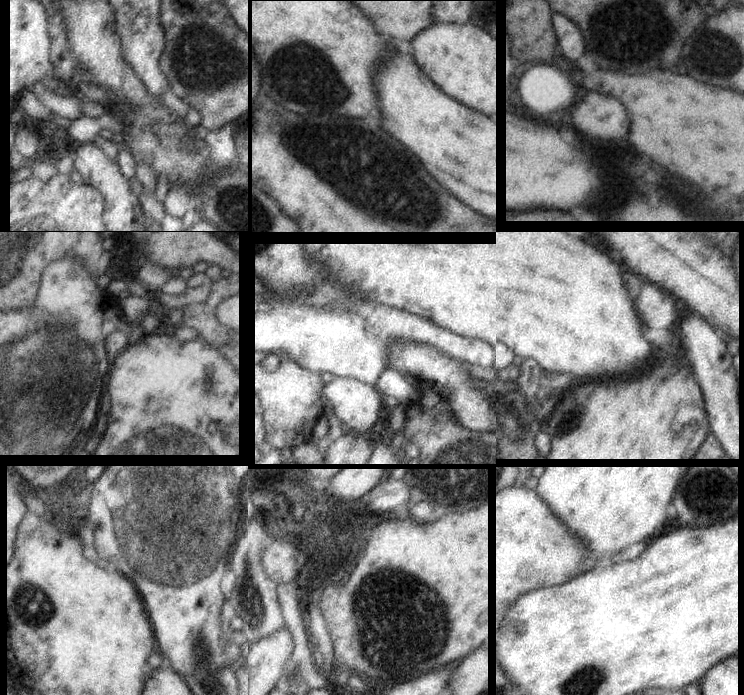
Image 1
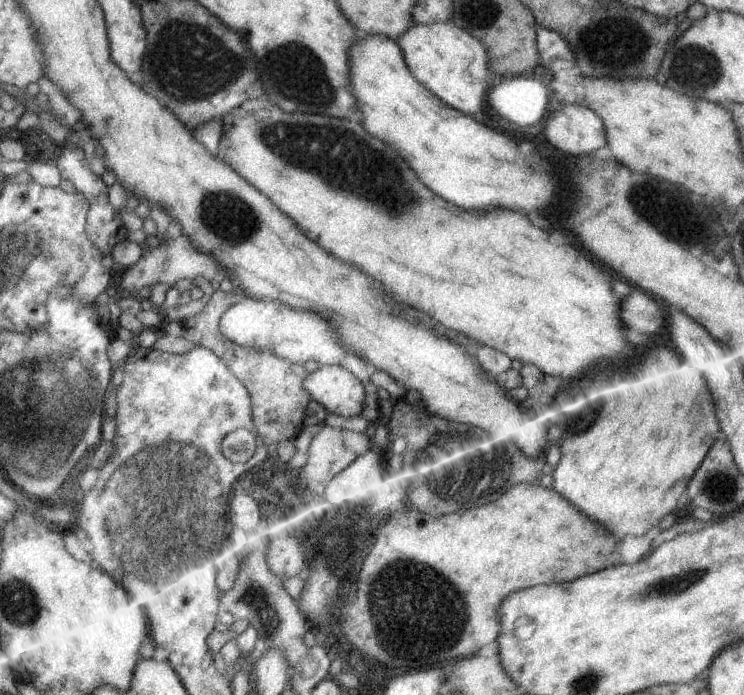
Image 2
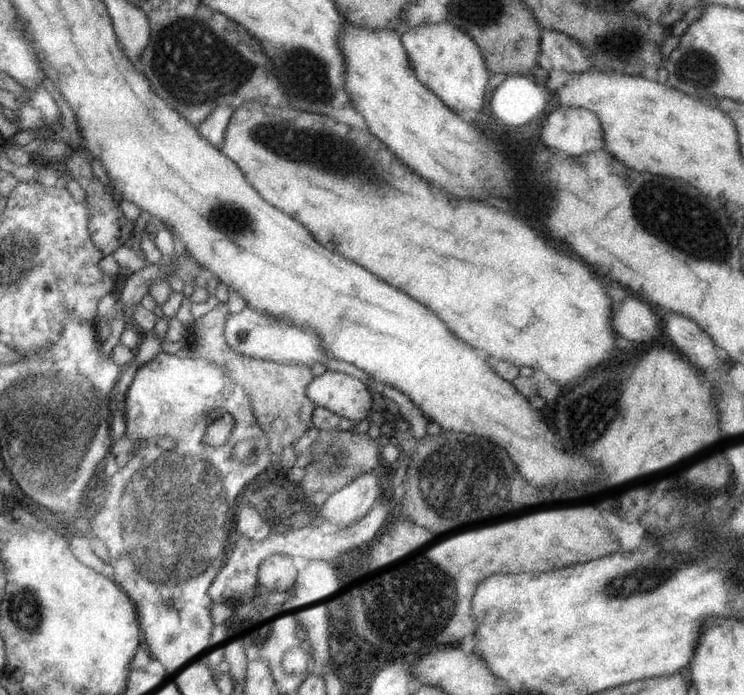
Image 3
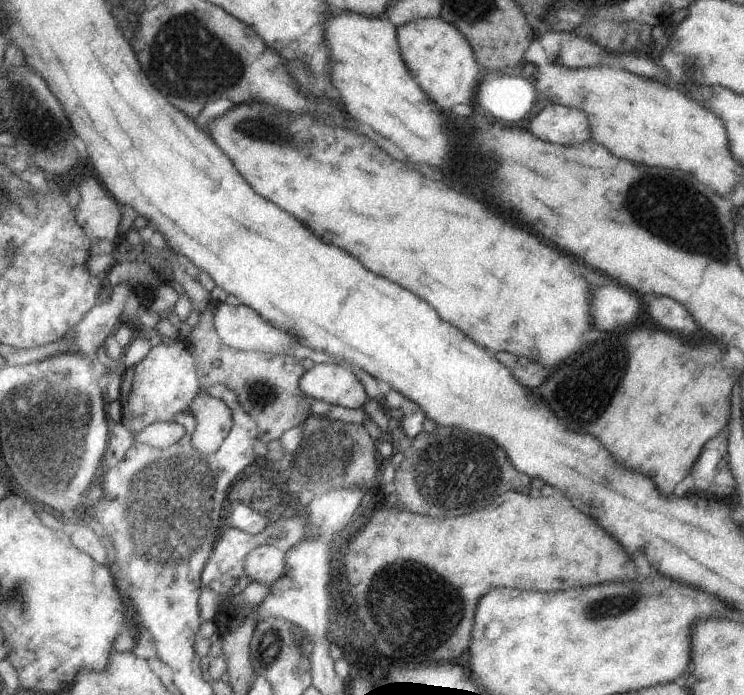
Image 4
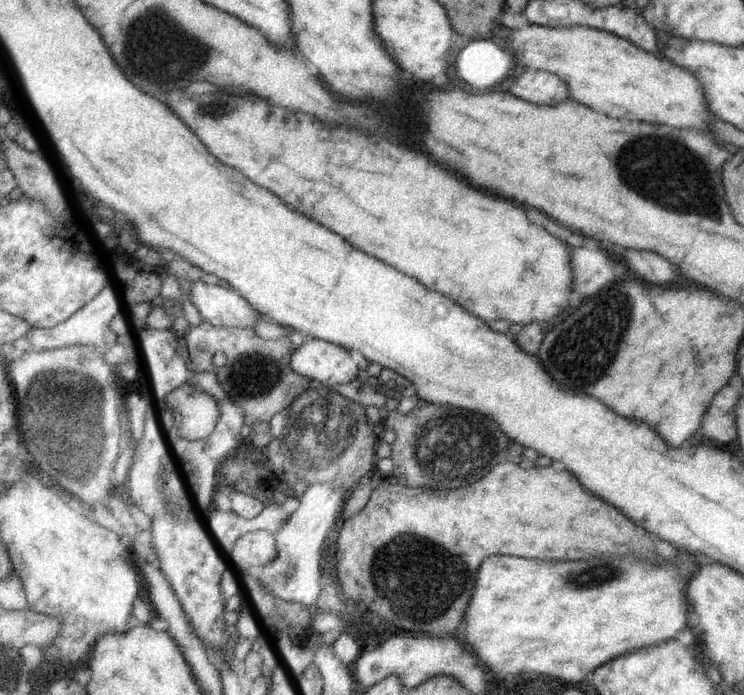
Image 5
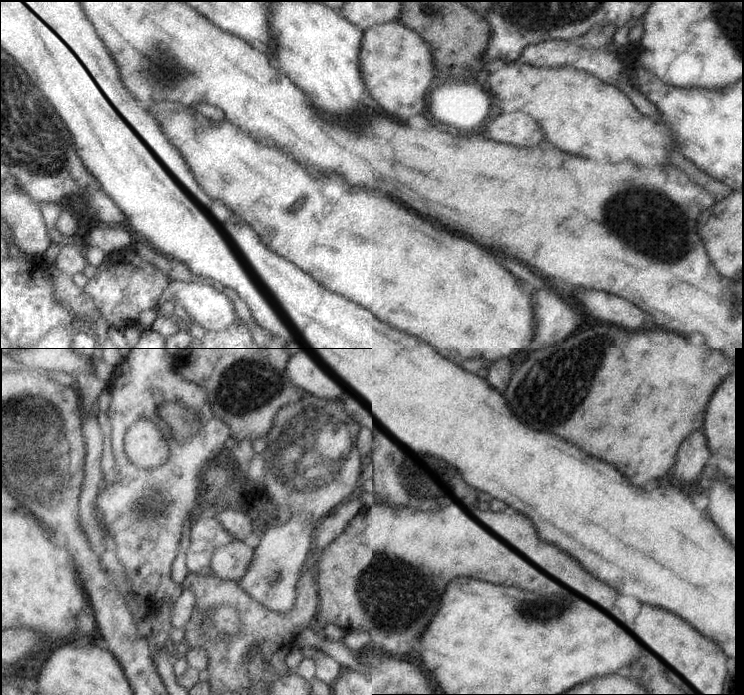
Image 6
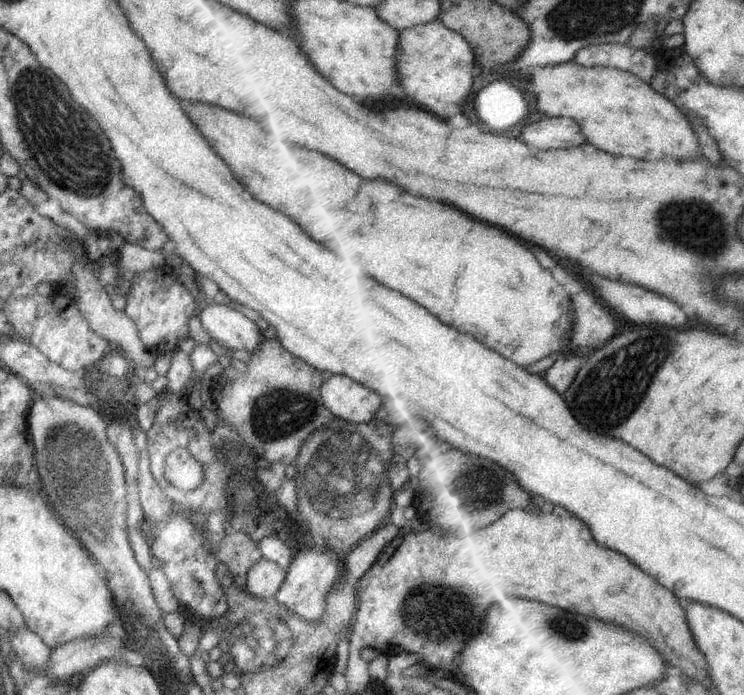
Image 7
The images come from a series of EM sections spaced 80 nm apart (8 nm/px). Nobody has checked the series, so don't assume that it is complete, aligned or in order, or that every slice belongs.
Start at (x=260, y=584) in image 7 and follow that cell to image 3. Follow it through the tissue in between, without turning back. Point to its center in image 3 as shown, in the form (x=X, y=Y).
(x=277, y=573)

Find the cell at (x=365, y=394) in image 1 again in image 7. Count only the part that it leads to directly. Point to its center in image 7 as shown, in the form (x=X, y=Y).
(x=348, y=400)

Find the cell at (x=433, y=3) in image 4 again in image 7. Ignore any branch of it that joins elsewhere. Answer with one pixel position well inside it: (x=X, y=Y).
(x=405, y=8)

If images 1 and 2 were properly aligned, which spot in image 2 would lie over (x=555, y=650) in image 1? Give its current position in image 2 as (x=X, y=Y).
(x=567, y=645)

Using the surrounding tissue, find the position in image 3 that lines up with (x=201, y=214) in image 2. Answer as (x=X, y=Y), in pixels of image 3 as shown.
(x=208, y=217)

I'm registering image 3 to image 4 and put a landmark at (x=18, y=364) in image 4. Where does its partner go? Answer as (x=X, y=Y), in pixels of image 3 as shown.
(x=20, y=369)

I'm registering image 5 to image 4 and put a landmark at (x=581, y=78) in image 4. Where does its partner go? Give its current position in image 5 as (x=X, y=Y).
(x=567, y=41)

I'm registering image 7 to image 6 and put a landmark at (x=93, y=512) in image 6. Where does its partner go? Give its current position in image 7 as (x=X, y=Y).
(x=133, y=531)

